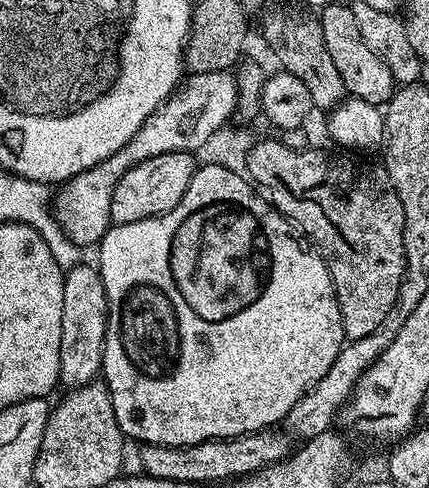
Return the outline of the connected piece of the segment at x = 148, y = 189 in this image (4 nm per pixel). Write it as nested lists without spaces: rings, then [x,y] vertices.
[[[166,153],[153,155],[153,159],[145,159],[145,163],[137,163],[137,167],[127,172],[113,191],[112,222],[116,225],[137,223],[141,219],[159,217],[177,207],[195,174],[195,159],[190,153]]]

